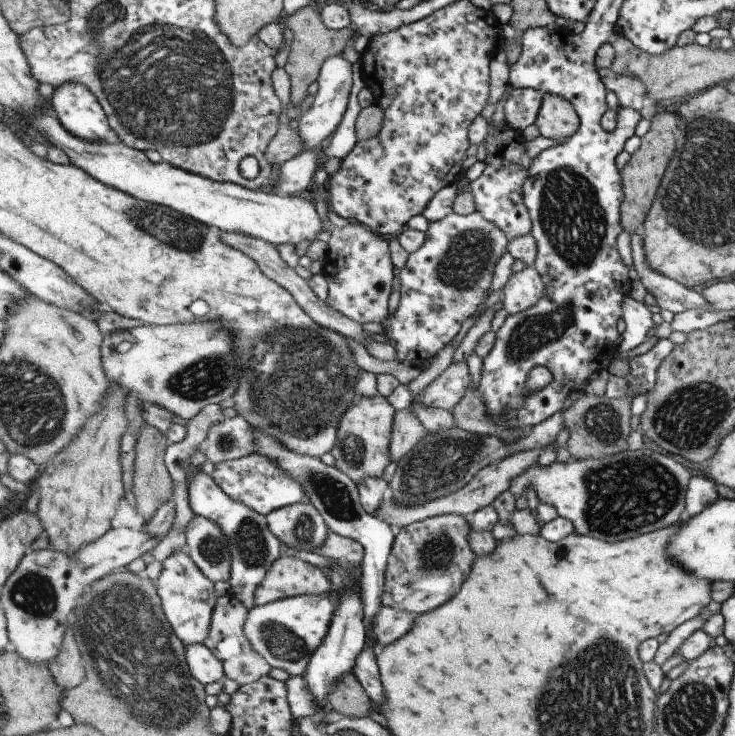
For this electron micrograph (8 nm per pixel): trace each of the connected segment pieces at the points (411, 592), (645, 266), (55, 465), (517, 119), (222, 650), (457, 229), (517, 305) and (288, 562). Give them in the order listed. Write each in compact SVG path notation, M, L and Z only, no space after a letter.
M447 513L400 528L393 543L385 572L385 590L381 602L415 616L437 610L447 604L471 574L475 551L469 544L470 517Z
M643 229L631 235L633 265L648 293L654 298L656 310L667 310L679 314L685 310L710 310L709 302L703 300L701 293L678 284L673 279L651 270L645 254Z
M113 381L113 386L109 386L111 390L107 392L107 398L103 402L103 408L99 414L95 414L93 418L87 420L87 424L83 426L83 430L71 440L71 444L56 454L51 461L47 461L41 468L36 478L36 488L40 492L40 501L36 508L41 524L45 526L45 531L49 534L50 546L61 552L79 552L83 546L96 542L99 538L103 538L111 530L111 522L113 516L117 512L119 500L125 494L125 486L123 486L123 468L121 468L121 442L123 436L129 428L129 420L127 420L127 396L131 396L131 390L119 386Z
M513 88L504 104L506 123L511 124L519 132L528 126L536 125L543 102L544 93L542 91Z
M227 593L219 598L217 606L213 611L212 625L209 636L204 642L207 648L221 659L226 677L235 680L239 685L251 684L269 676L272 666L268 660L261 656L251 644L251 640L245 634L245 620L249 609L237 598L234 593Z
M476 210L473 212L473 214L469 214L467 216L453 213L447 216L447 218L443 218L443 220L432 222L429 224L426 234L427 240L425 241L425 244L423 244L419 250L416 250L409 255L407 264L399 273L401 292L397 309L395 312L393 312L393 314L389 315L387 322L384 323L381 328L378 327L378 331L375 334L377 339L381 340L382 342L389 342L393 348L395 348L397 360L399 362L409 362L413 366L417 367L423 366L422 362L432 359L433 356L437 356L437 352L439 352L439 350L445 348L445 346L447 346L451 340L455 340L455 336L457 336L457 334L461 332L461 328L463 328L463 322L465 322L467 318L471 318L473 314L477 312L477 309L481 309L481 304L485 304L486 298L492 292L489 290L489 287L491 286L491 279L493 278L495 264L497 264L497 260L499 260L503 254L510 252L509 244L511 244L511 240L507 238L507 234L505 234L505 232L503 232L503 230L501 230L497 224L493 224L493 222L489 222L485 216L481 216L481 214L479 214L479 210Z
M535 266L513 273L503 287L503 304L509 315L533 308L544 296L547 287Z
M282 555L267 572L265 582L257 588L256 605L266 605L303 594L319 596L332 590L326 571L299 558Z

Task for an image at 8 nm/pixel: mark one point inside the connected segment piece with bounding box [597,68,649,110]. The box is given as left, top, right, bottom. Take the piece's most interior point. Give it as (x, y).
(630, 91)

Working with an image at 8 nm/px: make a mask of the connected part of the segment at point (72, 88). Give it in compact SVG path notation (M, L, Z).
M65 82L53 94L53 106L61 124L81 140L103 142L111 134L111 123L100 99L81 82Z

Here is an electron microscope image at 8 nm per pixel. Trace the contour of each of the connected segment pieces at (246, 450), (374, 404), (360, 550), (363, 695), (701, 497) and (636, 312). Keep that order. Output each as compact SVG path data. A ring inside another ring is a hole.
M243 417L225 418L211 424L203 449L216 464L245 458L257 453L255 430Z
M361 396L357 404L353 404L345 414L337 428L338 438L331 454L336 467L345 472L353 482L359 485L365 478L381 478L391 464L389 448L392 446L393 425L397 410L389 404L387 396Z
M330 531L325 544L315 550L315 553L330 560L346 560L353 562L355 566L362 566L364 561L364 548L361 542L343 537L340 534Z
M353 672L341 676L333 692L329 694L331 708L344 716L369 716L376 709L368 691Z
M692 473L684 494L684 517L691 518L699 514L718 498L715 485L700 473Z
M631 296L625 300L626 329L619 338L617 351L619 356L630 358L632 350L650 338L656 327L653 322L653 313L654 309L643 302L634 300Z

